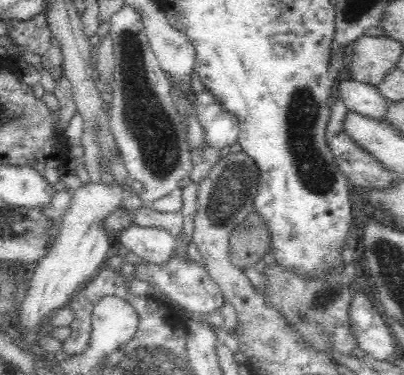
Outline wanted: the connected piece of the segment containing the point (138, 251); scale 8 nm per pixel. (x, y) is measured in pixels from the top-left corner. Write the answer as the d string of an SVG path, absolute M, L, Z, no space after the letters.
M127 226L113 234L117 242L145 261L163 263L177 247L177 240L163 227Z

